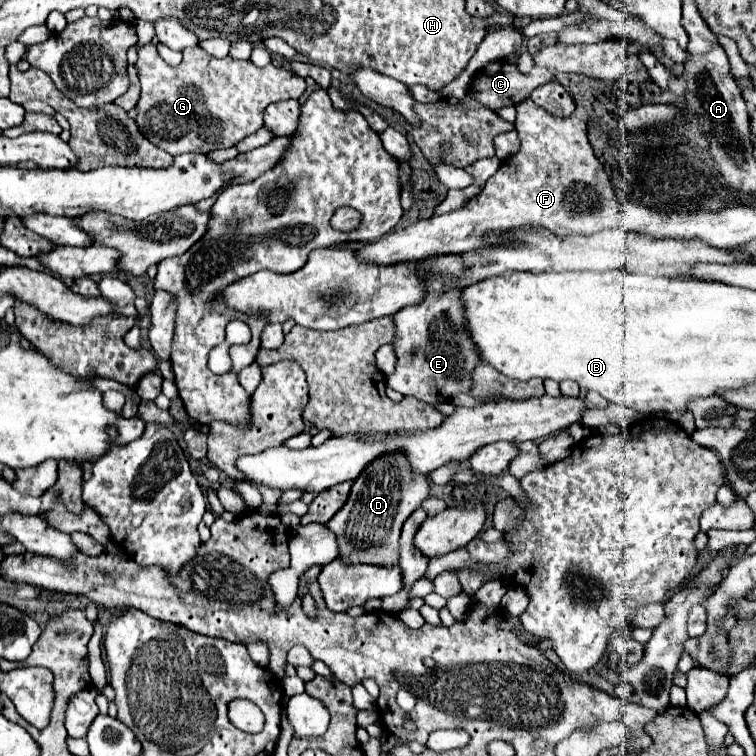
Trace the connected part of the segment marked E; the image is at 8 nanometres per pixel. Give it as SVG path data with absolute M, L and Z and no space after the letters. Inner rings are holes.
M434 278L434 282L430 282L430 290L426 290L426 302L422 302L422 306L406 306L406 310L398 310L398 314L394 314L396 338L392 344L396 348L398 364L396 372L386 378L388 388L430 404L442 404L454 394L470 392L470 364L480 364L482 358L478 358L474 342L470 342L470 334L466 334L462 300L458 298L462 290L462 286L446 290L442 278ZM414 346L418 346L418 354L410 354Z

